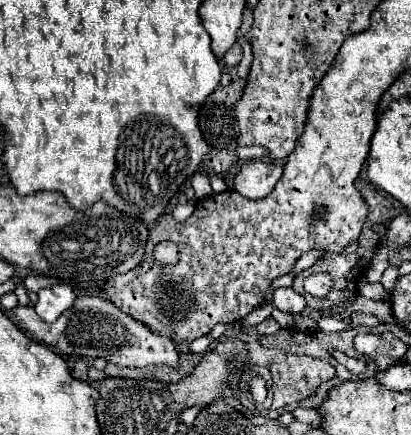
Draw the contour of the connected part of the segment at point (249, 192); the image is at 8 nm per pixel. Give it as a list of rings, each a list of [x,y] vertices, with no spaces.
[[[249,161],[245,163],[233,179],[235,191],[247,199],[267,197],[281,177],[281,165],[273,161]]]

